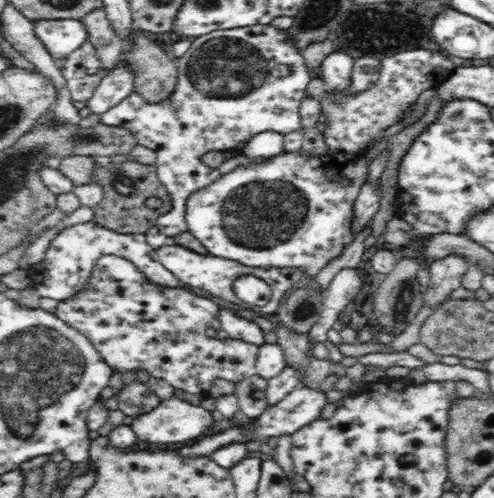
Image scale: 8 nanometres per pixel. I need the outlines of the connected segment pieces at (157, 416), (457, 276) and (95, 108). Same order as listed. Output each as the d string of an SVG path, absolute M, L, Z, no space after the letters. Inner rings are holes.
M176 396L163 400L154 410L133 417L130 424L139 440L154 442L154 444L184 444L193 442L200 436L204 437L209 426L211 426L210 412L200 405L192 405Z
M446 256L431 263L427 269L430 273L430 286L422 292L424 304L440 306L446 302L449 294L460 288L468 266L468 261L462 256Z
M120 62L116 68L112 68L100 80L94 94L86 101L84 106L92 110L92 113L102 115L108 109L117 106L121 100L130 96L134 81L131 68L128 68L125 62Z

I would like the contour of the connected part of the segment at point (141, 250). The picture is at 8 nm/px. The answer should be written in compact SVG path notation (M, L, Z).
M94 219L58 232L56 238L50 242L45 258L27 269L33 287L44 298L58 301L70 300L87 284L92 267L100 256L120 256L132 262L136 268L152 283L166 288L186 288L186 283L176 278L172 272L160 264L157 250L148 245L146 235L142 233L118 233L104 226L100 226Z

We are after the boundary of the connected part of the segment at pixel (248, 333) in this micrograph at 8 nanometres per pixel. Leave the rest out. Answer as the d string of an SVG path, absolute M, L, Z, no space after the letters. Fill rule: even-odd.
M220 307L218 314L222 327L220 330L227 333L227 336L236 340L242 340L258 346L263 345L264 331L254 321L247 320L230 308Z

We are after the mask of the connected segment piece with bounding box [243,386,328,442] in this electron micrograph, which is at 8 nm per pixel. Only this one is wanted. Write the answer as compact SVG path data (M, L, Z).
M299 386L280 402L267 406L257 419L244 425L243 435L247 442L291 435L312 421L319 422L319 414L327 403L322 391Z

